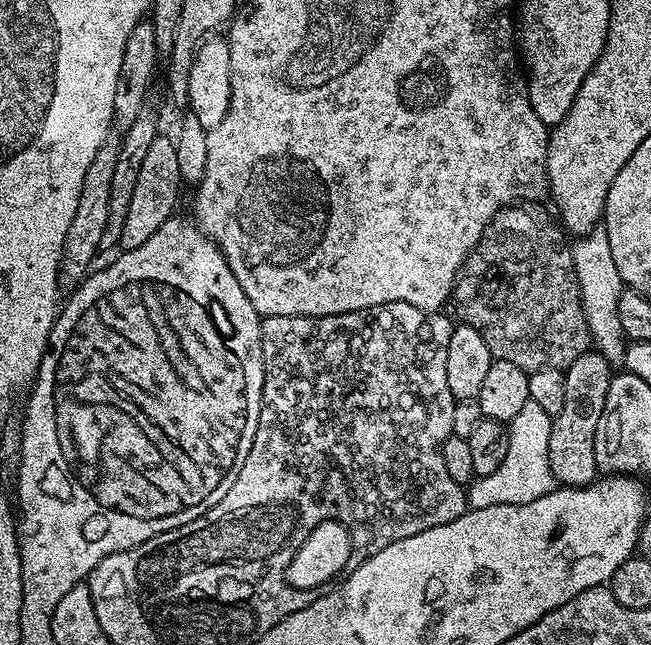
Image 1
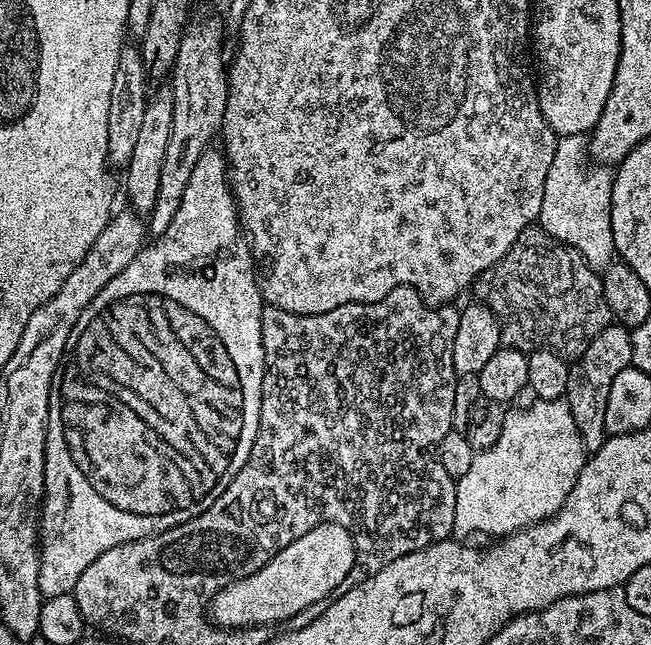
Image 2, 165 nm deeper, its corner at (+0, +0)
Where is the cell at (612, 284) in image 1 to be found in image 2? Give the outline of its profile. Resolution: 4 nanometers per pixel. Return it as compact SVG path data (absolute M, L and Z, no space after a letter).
M562 136L556 141L554 162L550 174L546 174L546 190L542 190L539 227L597 270L607 268L616 256L612 233L613 175L611 167L590 159L584 136Z

